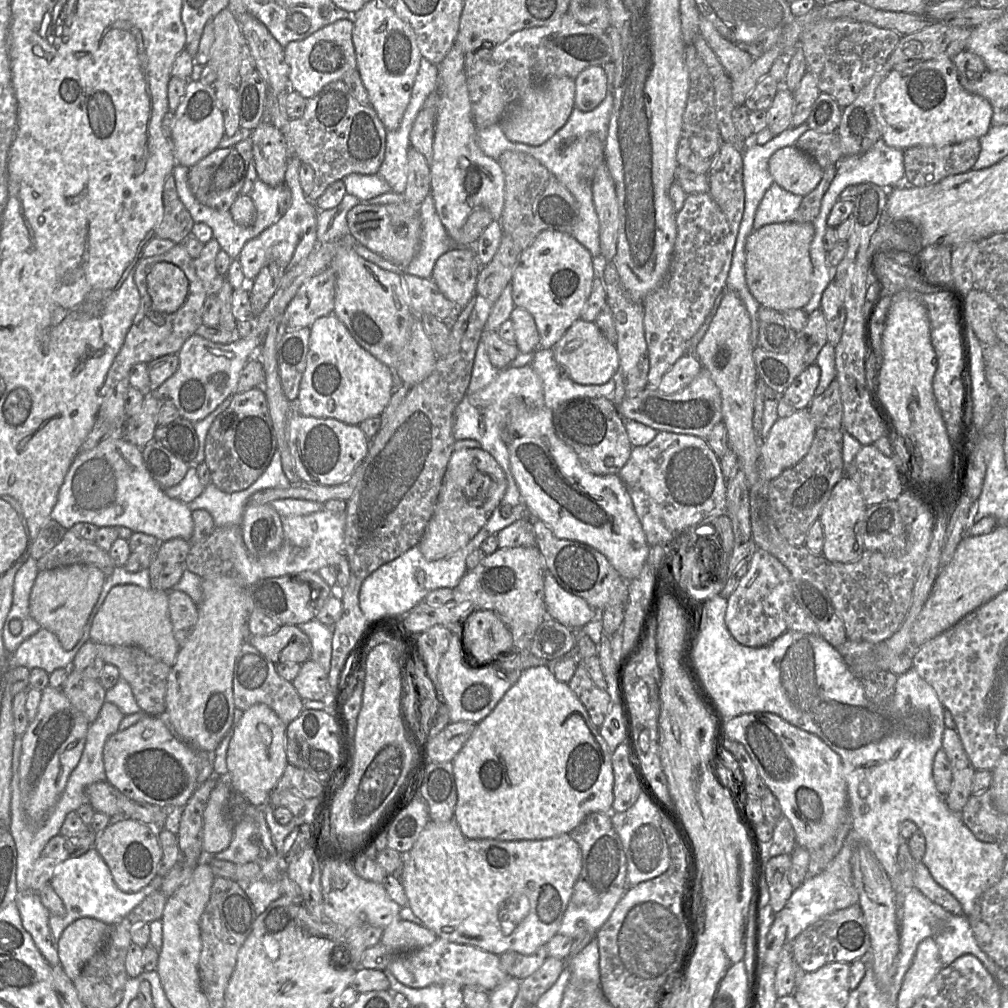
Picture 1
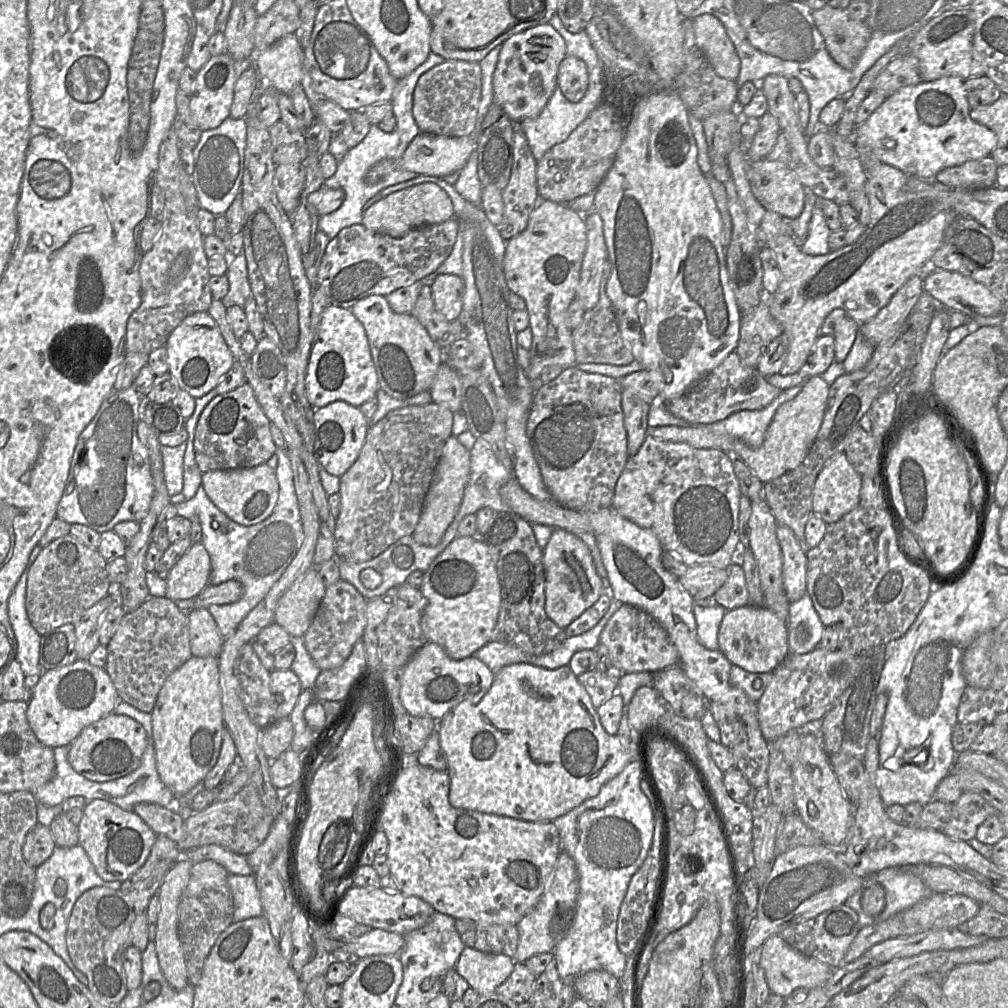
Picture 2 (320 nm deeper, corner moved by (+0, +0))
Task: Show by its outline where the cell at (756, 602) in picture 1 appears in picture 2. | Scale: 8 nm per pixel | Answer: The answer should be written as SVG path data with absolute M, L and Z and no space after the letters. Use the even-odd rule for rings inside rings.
M777 525L776 536L783 559L783 584L790 603L798 601L806 590L807 557L799 546L793 531Z

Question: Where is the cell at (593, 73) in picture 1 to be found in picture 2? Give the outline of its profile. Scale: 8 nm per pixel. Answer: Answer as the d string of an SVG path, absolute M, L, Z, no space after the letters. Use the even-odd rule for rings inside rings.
M566 56L558 68L558 86L570 102L579 102L588 88L586 64L579 58Z

